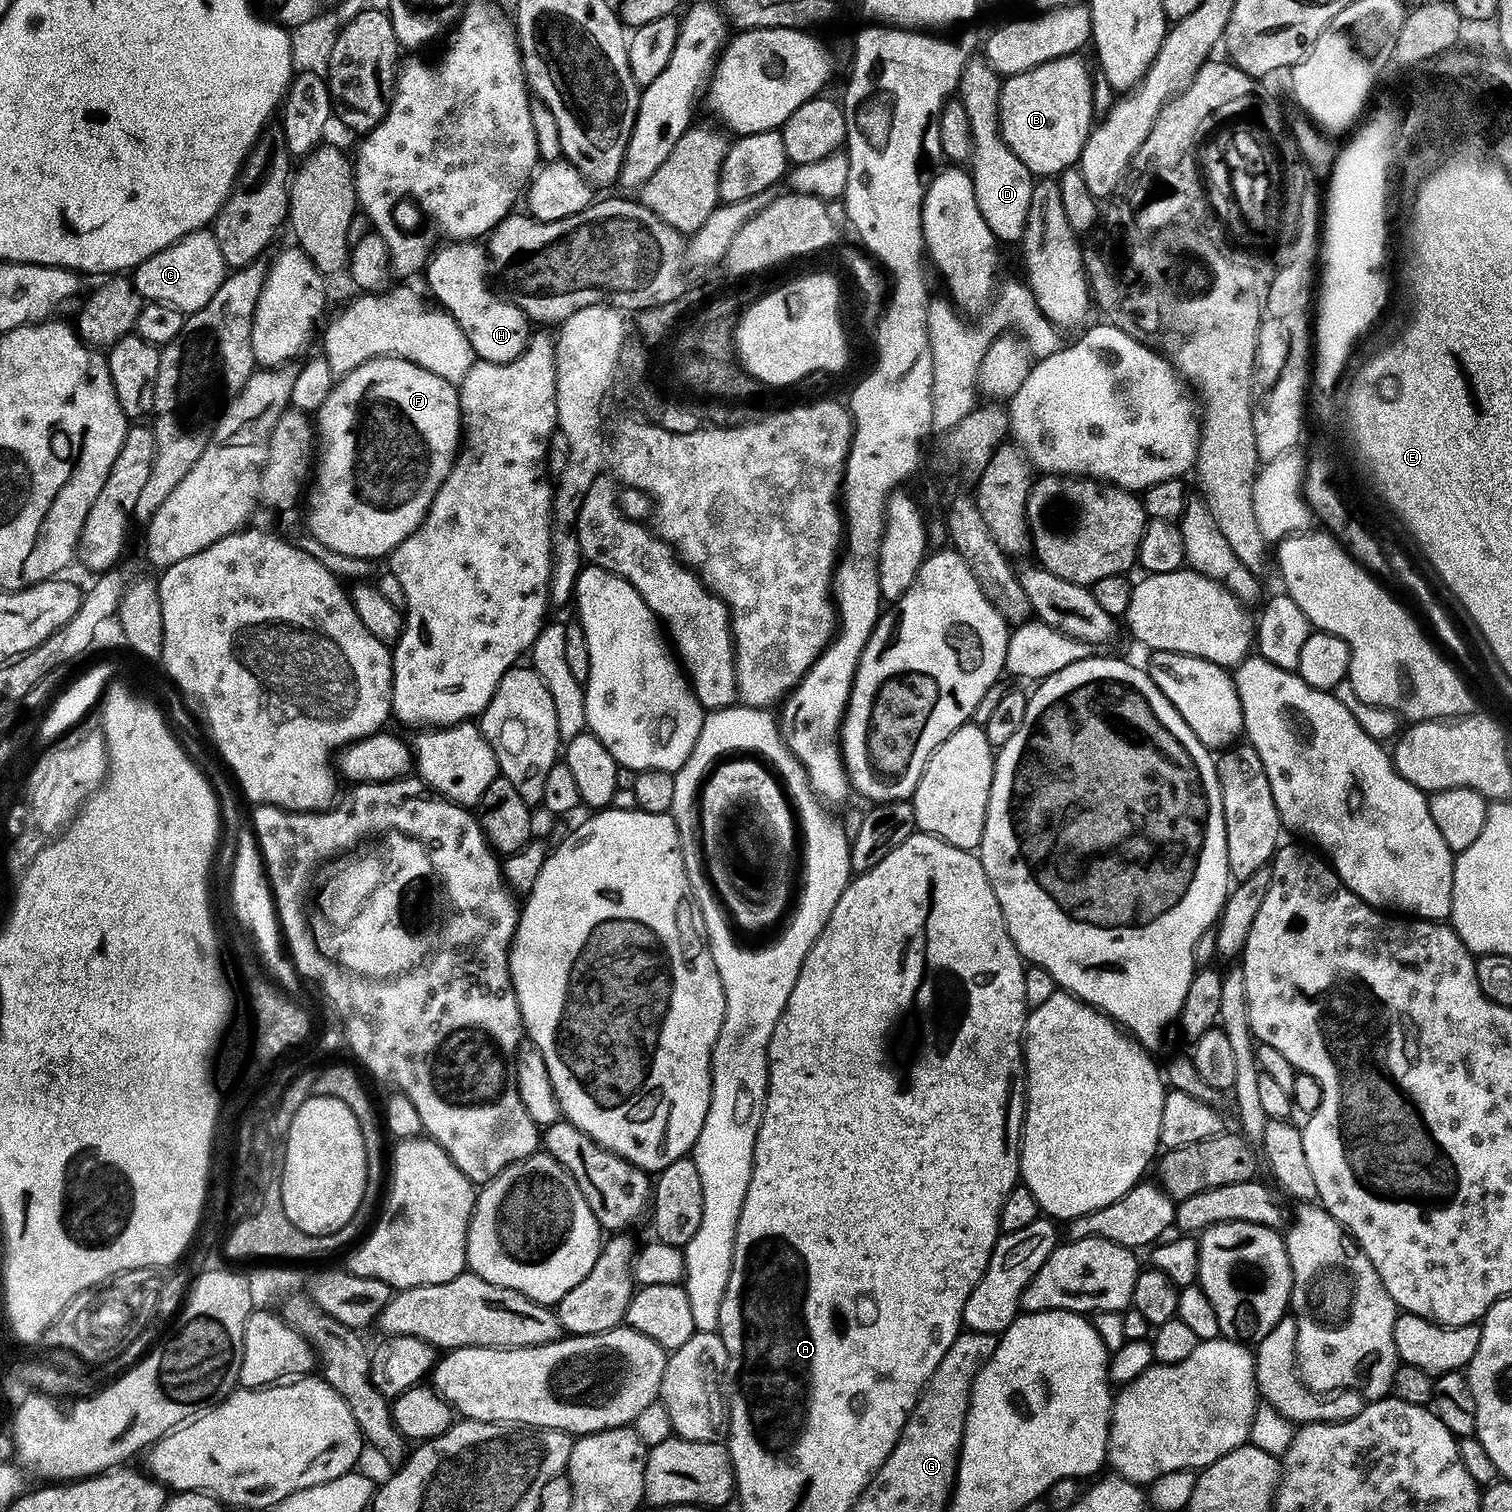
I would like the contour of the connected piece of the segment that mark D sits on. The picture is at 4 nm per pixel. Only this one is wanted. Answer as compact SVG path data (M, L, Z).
M982 58L969 59L960 75L959 99L971 124L972 154L970 175L978 208L991 232L1001 243L1021 241L1028 224L1036 178L1030 169L1008 148L1000 136L999 106L1001 79Z

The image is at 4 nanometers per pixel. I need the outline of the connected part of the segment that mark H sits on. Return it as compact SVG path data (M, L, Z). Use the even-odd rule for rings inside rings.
M448 242L445 245L431 253L426 265L428 288L436 295L435 303L456 320L479 359L495 364L509 364L511 360L519 359L528 349L530 321L523 309L488 289L488 280L484 277L488 270L490 272L488 252L481 245L479 248L476 242Z

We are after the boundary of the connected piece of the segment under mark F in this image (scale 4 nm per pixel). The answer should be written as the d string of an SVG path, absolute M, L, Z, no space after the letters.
M378 356L362 363L356 369L341 375L328 389L326 402L314 416L314 428L318 433L318 463L314 468L316 489L312 492L312 509L308 512L308 528L312 536L324 548L337 552L340 556L384 556L401 544L412 531L419 528L427 516L432 500L438 494L442 482L458 455L458 445L462 440L462 417L460 415L460 397L453 381L444 380L438 374L398 356Z

